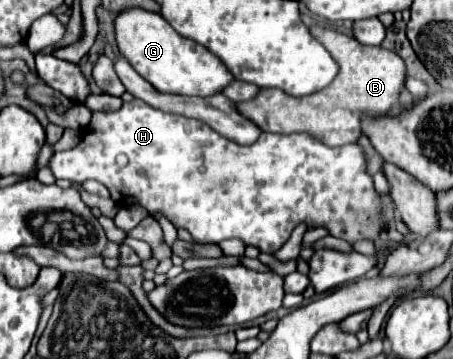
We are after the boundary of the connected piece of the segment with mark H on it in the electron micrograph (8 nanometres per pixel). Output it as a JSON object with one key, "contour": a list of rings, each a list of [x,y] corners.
{"contour":[[[132,99],[130,103],[124,103],[118,111],[106,111],[106,113],[104,111],[96,111],[92,115],[92,121],[90,121],[88,129],[84,131],[84,137],[82,137],[80,145],[74,147],[74,149],[68,149],[68,151],[54,153],[48,167],[52,169],[56,179],[70,179],[70,181],[76,181],[76,183],[84,183],[86,179],[100,181],[102,185],[108,187],[112,199],[120,207],[124,207],[124,201],[126,201],[126,205],[130,205],[130,203],[142,205],[148,213],[154,213],[154,211],[164,213],[174,225],[186,227],[190,231],[192,239],[198,241],[198,243],[220,243],[224,239],[240,239],[246,245],[258,247],[262,253],[276,253],[288,241],[288,237],[294,231],[294,227],[300,225],[300,223],[306,223],[308,227],[324,227],[324,229],[328,229],[328,233],[332,237],[340,237],[340,239],[344,239],[344,241],[348,241],[352,245],[352,243],[356,243],[360,239],[370,239],[370,241],[378,239],[382,233],[386,233],[388,225],[396,217],[396,207],[392,203],[390,193],[382,195],[382,193],[378,193],[374,189],[372,175],[368,175],[368,169],[366,169],[368,161],[366,161],[366,155],[364,155],[364,149],[358,143],[350,143],[350,145],[342,145],[342,147],[330,147],[330,145],[322,143],[318,137],[314,137],[310,133],[290,133],[290,135],[262,133],[260,139],[254,145],[238,145],[238,143],[218,135],[214,129],[210,129],[206,123],[202,123],[198,119],[188,119],[184,115],[172,115],[172,113],[162,113],[162,111],[146,105],[140,99]]]}

